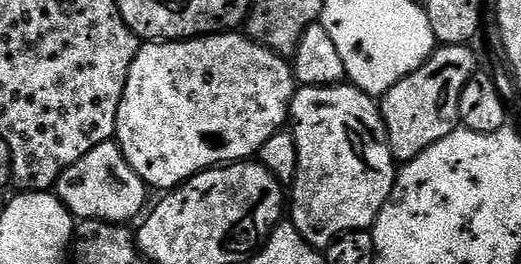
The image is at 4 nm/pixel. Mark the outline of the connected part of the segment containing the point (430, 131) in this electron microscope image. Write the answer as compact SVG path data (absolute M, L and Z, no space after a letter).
M467 44L437 47L426 63L397 82L381 97L380 105L387 140L397 163L412 161L422 150L457 131L460 124L458 99L461 98L466 82L470 82L470 78L478 72L476 56L472 50Z

